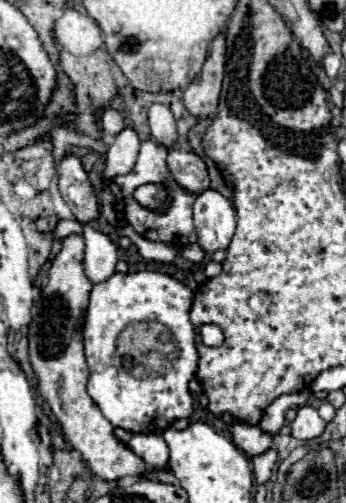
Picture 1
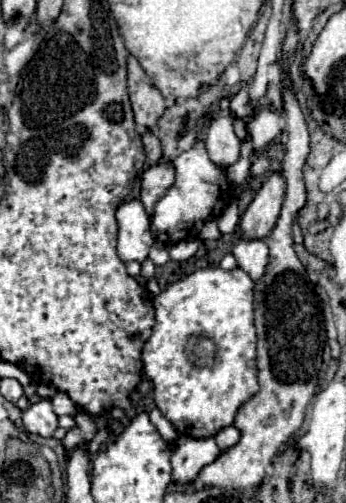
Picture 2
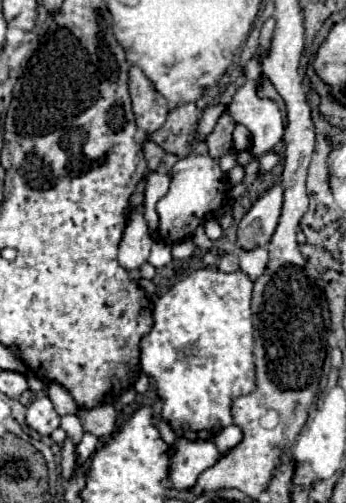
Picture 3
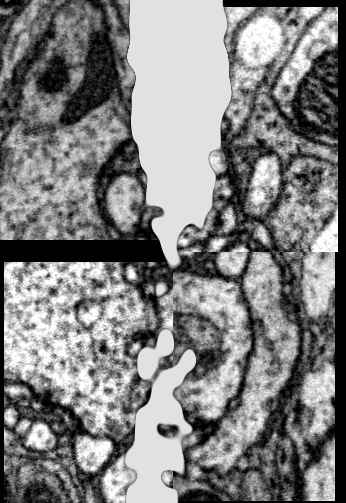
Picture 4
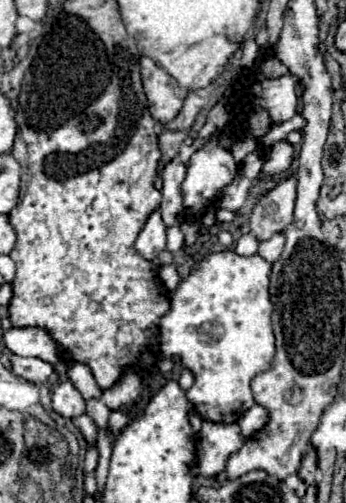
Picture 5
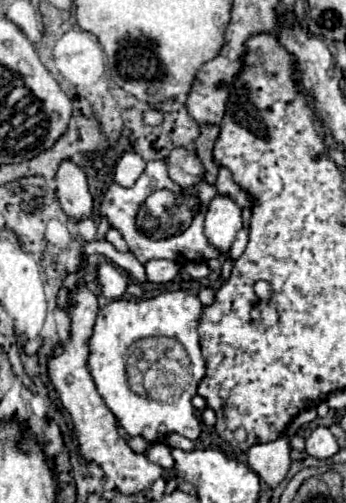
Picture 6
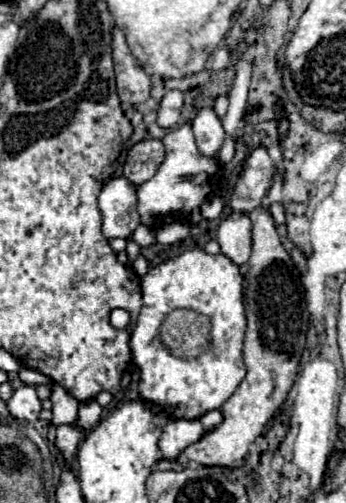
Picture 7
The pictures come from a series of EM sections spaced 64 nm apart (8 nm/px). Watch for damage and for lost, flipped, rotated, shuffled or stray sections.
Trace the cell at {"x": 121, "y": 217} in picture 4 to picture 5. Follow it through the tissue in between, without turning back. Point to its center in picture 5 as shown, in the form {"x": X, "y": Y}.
{"x": 151, "y": 243}

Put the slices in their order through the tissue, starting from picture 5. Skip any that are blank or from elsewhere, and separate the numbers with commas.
5, 3, 2, 7, 1, 4, 6

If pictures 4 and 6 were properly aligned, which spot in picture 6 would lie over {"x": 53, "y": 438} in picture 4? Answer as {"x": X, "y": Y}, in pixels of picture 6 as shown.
{"x": 306, "y": 442}

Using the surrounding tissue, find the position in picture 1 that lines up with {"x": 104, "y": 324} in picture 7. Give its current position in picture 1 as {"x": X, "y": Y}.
{"x": 227, "y": 341}

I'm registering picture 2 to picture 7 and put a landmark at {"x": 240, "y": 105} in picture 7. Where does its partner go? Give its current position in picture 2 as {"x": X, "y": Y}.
{"x": 253, "y": 122}

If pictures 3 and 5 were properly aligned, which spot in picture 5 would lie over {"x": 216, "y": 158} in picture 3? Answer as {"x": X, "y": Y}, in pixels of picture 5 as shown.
{"x": 230, "y": 139}

